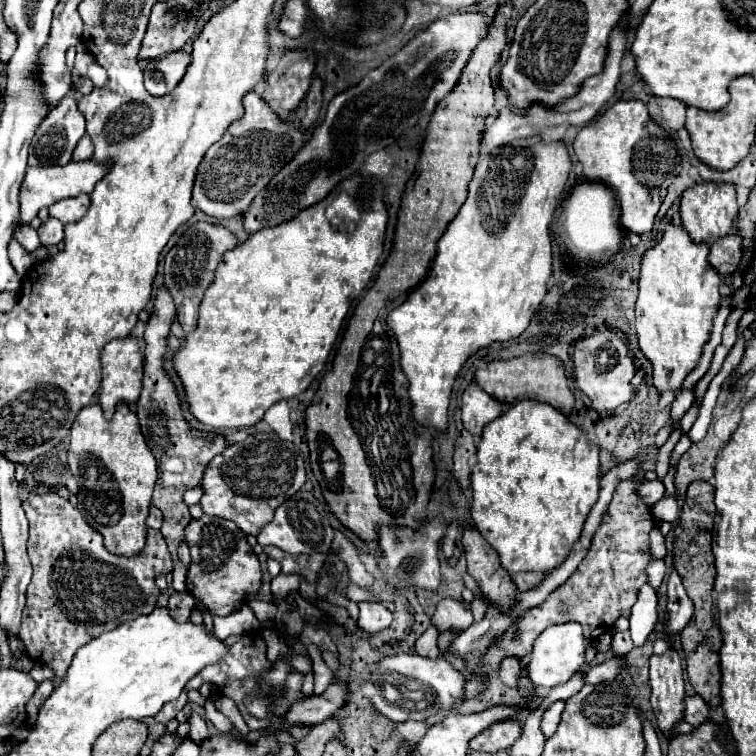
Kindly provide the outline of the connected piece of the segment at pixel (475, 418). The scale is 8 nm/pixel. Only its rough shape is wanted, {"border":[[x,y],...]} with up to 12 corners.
{"border":[[471,383],[461,421],[471,435],[501,415],[501,403]]}

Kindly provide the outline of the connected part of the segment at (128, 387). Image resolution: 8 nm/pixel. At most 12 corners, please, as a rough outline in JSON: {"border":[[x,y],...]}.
{"border":[[135,337],[101,353],[99,401],[109,419],[119,401],[135,403],[145,357]]}

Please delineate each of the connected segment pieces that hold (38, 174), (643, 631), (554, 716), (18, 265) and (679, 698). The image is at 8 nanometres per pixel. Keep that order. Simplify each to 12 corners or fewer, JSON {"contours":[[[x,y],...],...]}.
{"contours":[[[93,161],[29,167],[19,193],[19,223],[41,207],[91,193],[107,173]],[[643,585],[633,605],[631,639],[641,647],[658,621],[657,593]],[[555,701],[541,721],[541,731],[551,737],[559,725],[565,701]],[[17,239],[9,243],[9,259],[19,277],[33,267],[33,257]],[[675,649],[651,657],[651,707],[669,735],[683,717]]]}

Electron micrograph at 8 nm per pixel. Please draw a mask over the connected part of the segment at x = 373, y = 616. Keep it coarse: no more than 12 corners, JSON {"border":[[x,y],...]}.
{"border":[[379,601],[359,603],[359,627],[371,635],[391,625]]}

